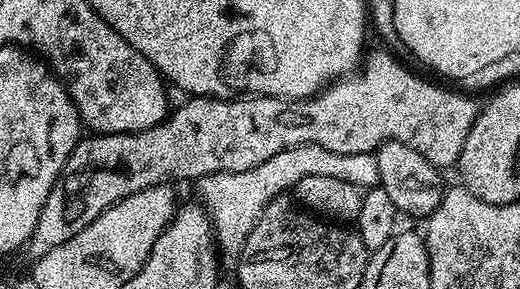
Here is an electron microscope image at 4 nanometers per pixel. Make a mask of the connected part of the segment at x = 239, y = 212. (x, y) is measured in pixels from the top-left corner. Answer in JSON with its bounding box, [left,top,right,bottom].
[196,145,380,268]

